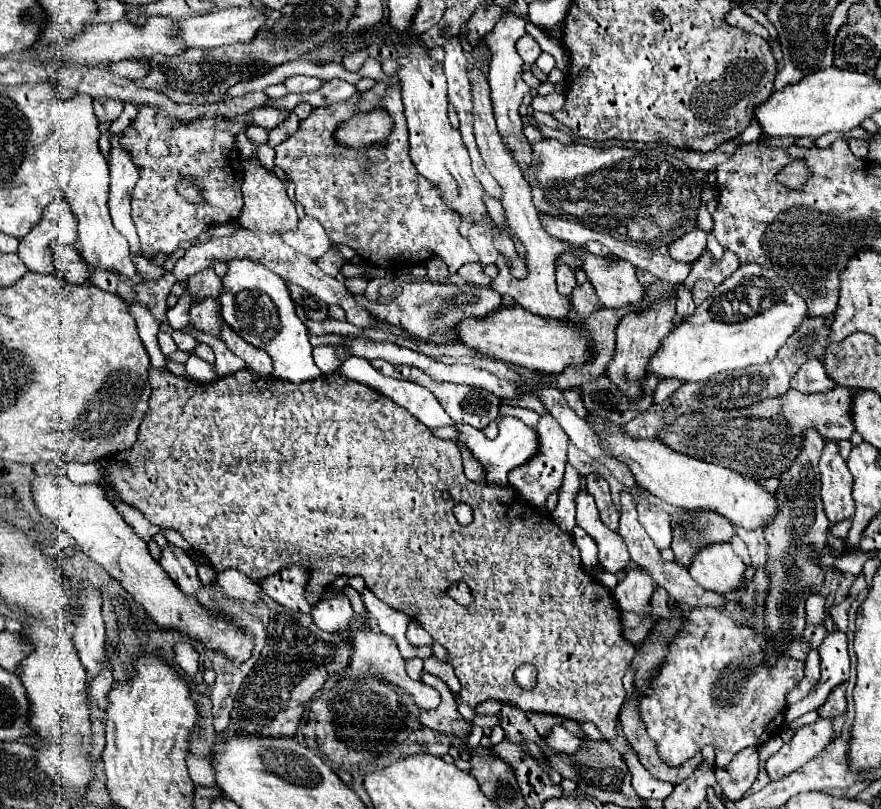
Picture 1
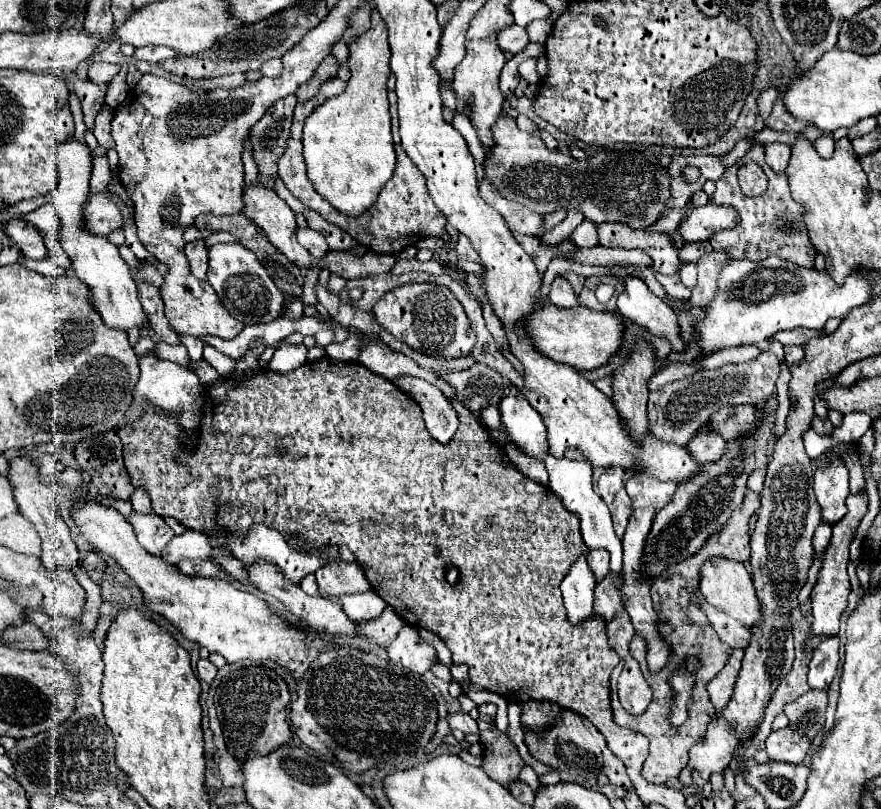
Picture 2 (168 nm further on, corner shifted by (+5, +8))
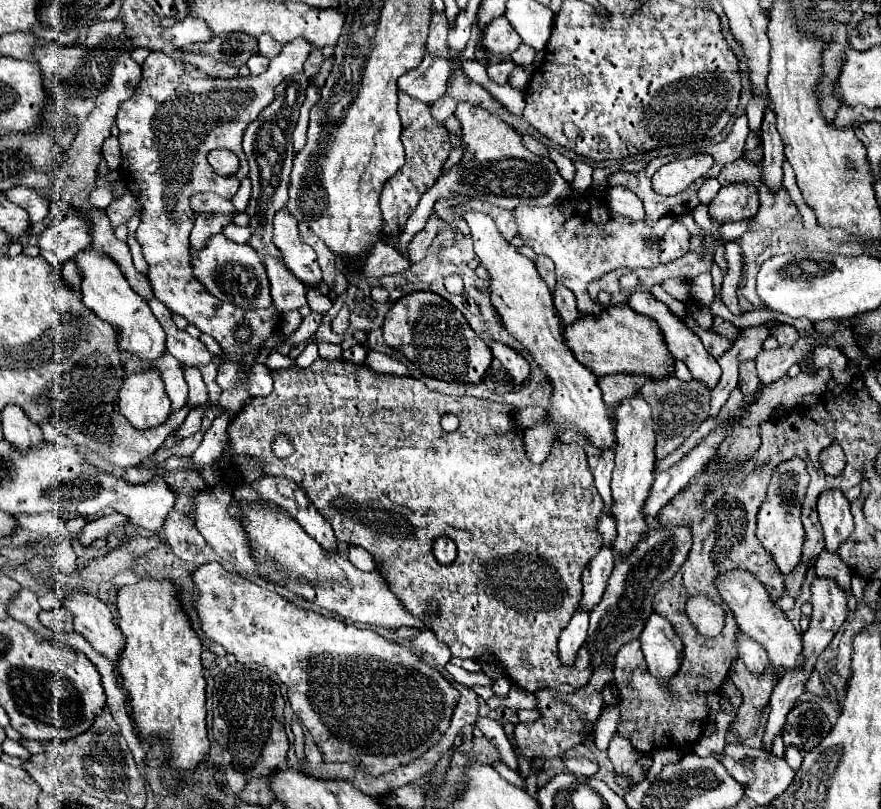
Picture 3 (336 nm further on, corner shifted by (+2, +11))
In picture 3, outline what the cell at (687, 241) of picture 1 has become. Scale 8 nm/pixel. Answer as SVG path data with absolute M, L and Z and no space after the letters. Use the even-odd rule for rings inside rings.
M731 184L717 192L717 196L707 204L711 220L717 224L741 222L759 210L759 196L751 184Z

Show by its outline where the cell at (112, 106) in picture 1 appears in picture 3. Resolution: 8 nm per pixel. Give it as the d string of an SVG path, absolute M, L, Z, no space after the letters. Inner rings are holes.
M107 138L103 142L103 156L107 160L109 168L117 168L121 162L121 148L119 148L119 140L117 138Z

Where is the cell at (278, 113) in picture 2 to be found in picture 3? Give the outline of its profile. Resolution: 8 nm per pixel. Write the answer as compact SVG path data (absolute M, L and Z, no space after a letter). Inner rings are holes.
M303 72L289 76L283 84L275 88L275 100L261 112L261 116L247 126L243 134L243 152L249 160L249 178L253 184L253 194L247 206L249 214L249 228L251 228L251 240L249 246L257 254L273 256L281 260L279 248L273 244L273 216L277 210L287 206L289 200L289 174L293 168L295 150L291 144L291 132L295 130L295 124L299 120L299 108L305 100L305 90L309 86L309 80Z

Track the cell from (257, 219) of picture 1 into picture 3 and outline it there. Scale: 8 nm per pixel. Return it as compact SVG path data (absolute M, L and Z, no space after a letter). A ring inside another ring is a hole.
M281 208L273 220L273 244L281 250L285 266L305 284L317 286L321 282L321 270L317 264L315 250L303 244L297 228L297 220L289 210Z

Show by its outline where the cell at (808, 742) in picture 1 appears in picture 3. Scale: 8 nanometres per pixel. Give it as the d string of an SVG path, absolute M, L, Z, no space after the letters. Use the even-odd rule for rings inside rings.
M787 746L785 748L785 760L787 760L787 764L791 766L791 768L801 768L801 764L803 764L803 748L801 746Z

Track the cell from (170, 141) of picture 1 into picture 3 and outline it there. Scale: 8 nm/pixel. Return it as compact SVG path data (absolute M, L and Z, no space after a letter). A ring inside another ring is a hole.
M295 38L271 60L267 72L235 78L213 78L191 64L173 60L167 54L151 52L143 62L143 74L135 94L119 106L115 118L121 142L119 174L123 184L141 202L141 226L137 228L135 238L143 246L143 256L149 264L147 276L153 294L171 312L189 320L189 324L197 326L203 334L213 336L229 360L241 360L243 354L259 350L261 342L275 332L279 316L275 308L243 310L225 304L197 280L189 258L189 234L193 230L191 196L199 192L215 192L231 200L237 194L241 178L249 172L241 148L245 128L267 104L271 104L275 86L287 76L303 72L303 64L311 50L313 44L307 38ZM217 148L231 150L239 158L239 170L233 176L221 176L209 166L207 154ZM243 324L251 330L247 342L237 340L237 330Z

